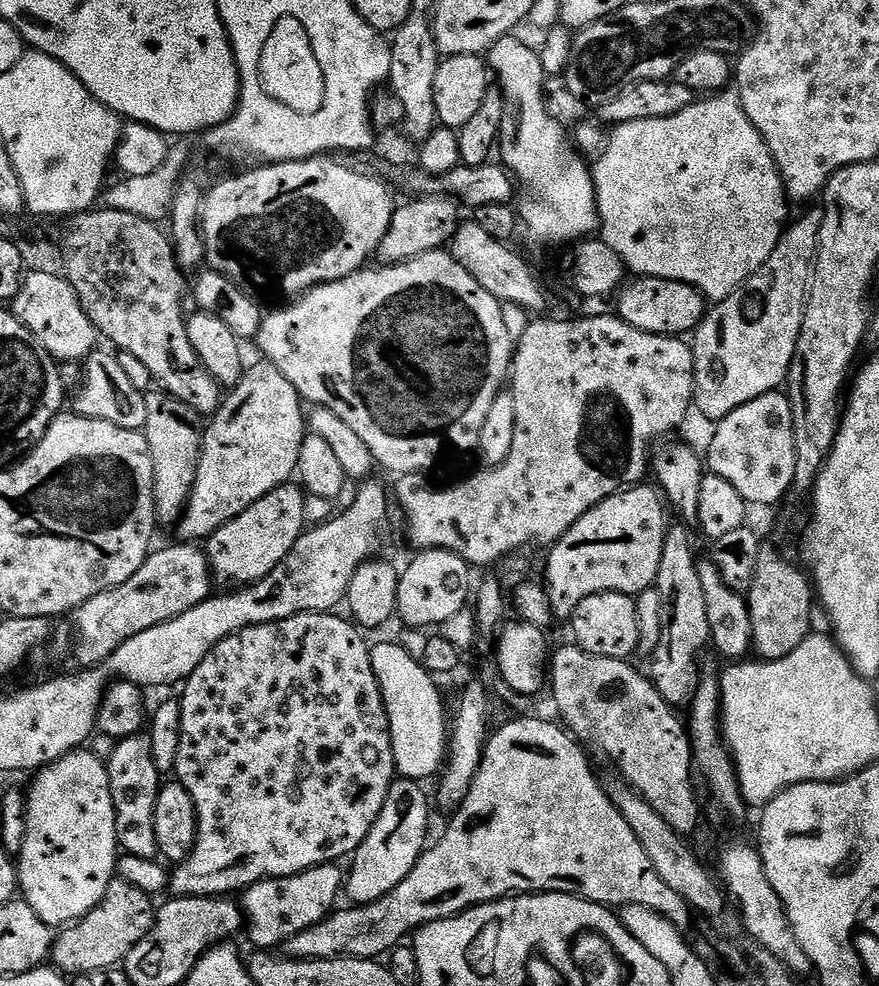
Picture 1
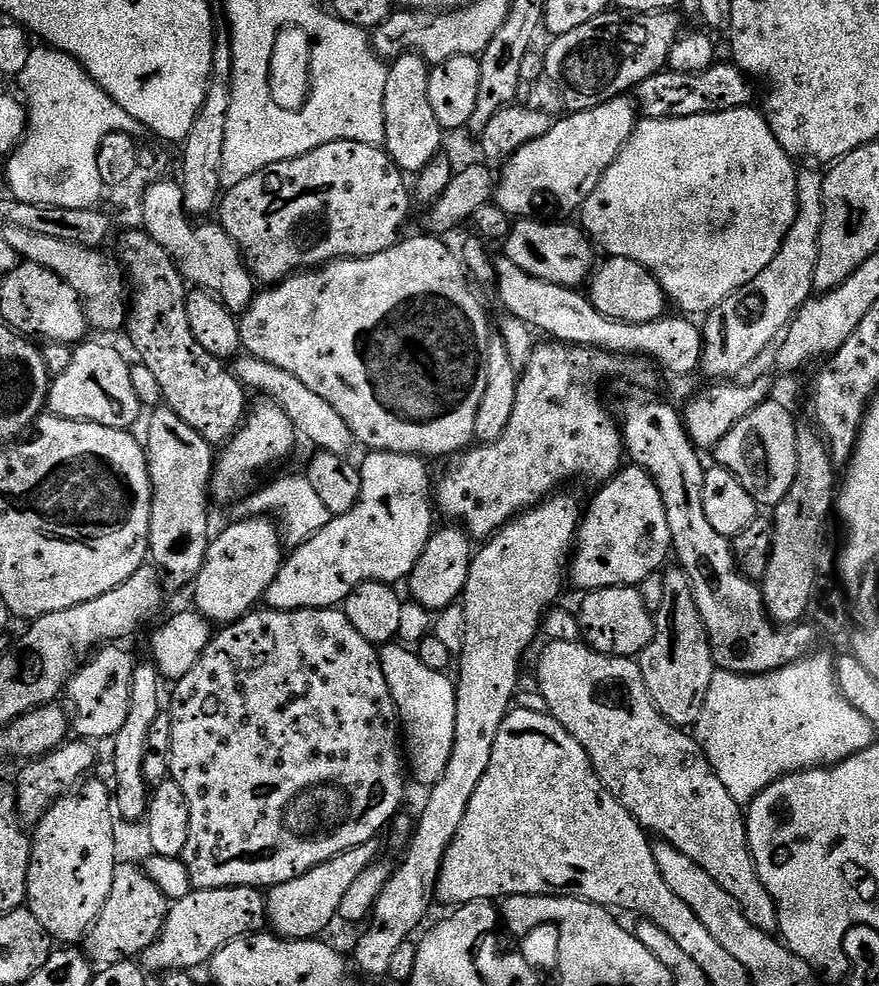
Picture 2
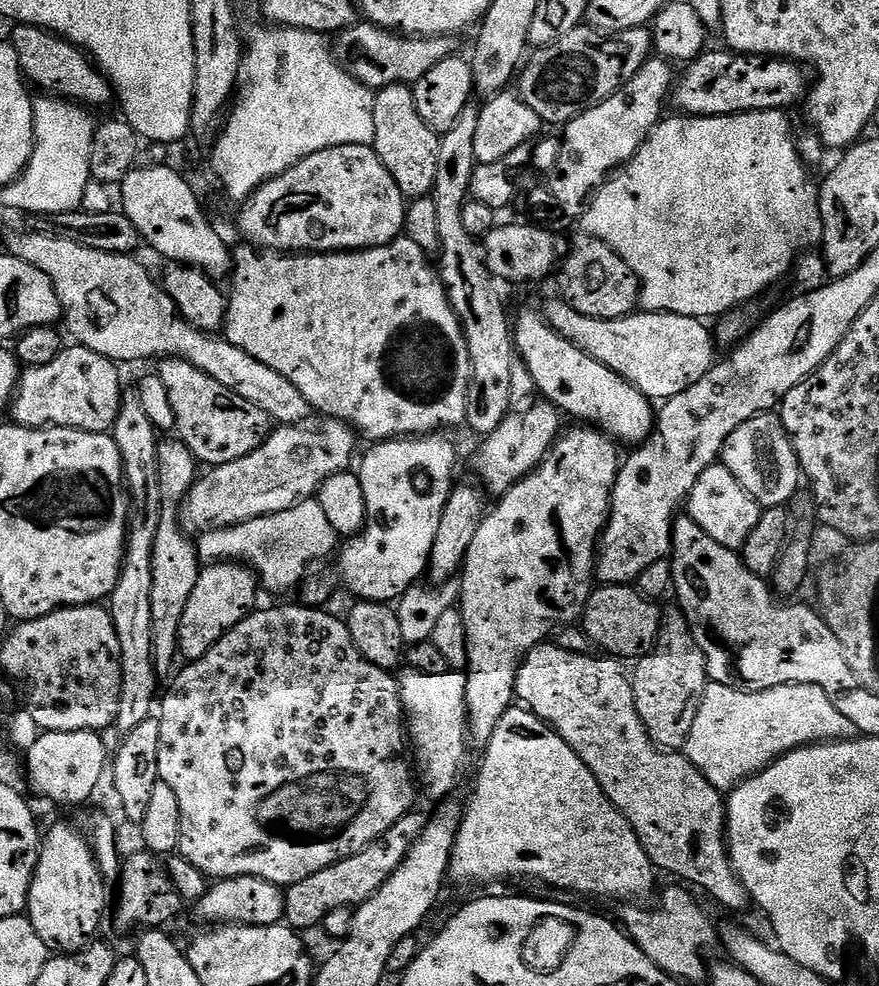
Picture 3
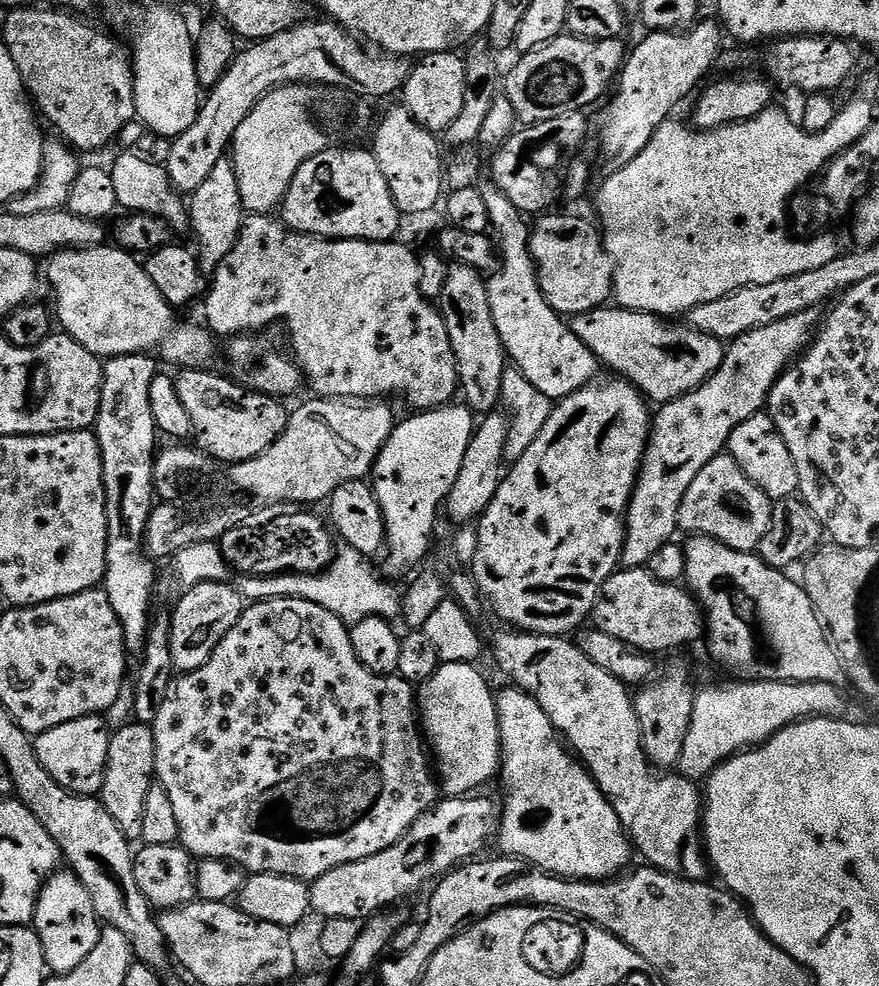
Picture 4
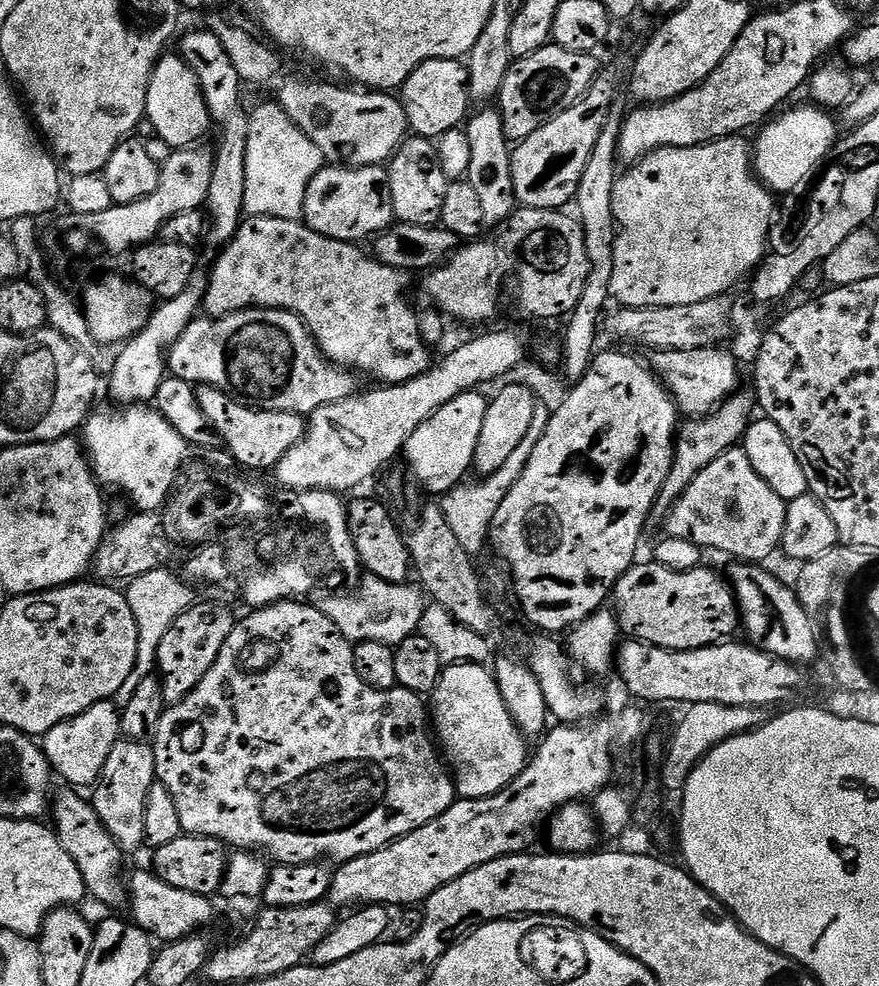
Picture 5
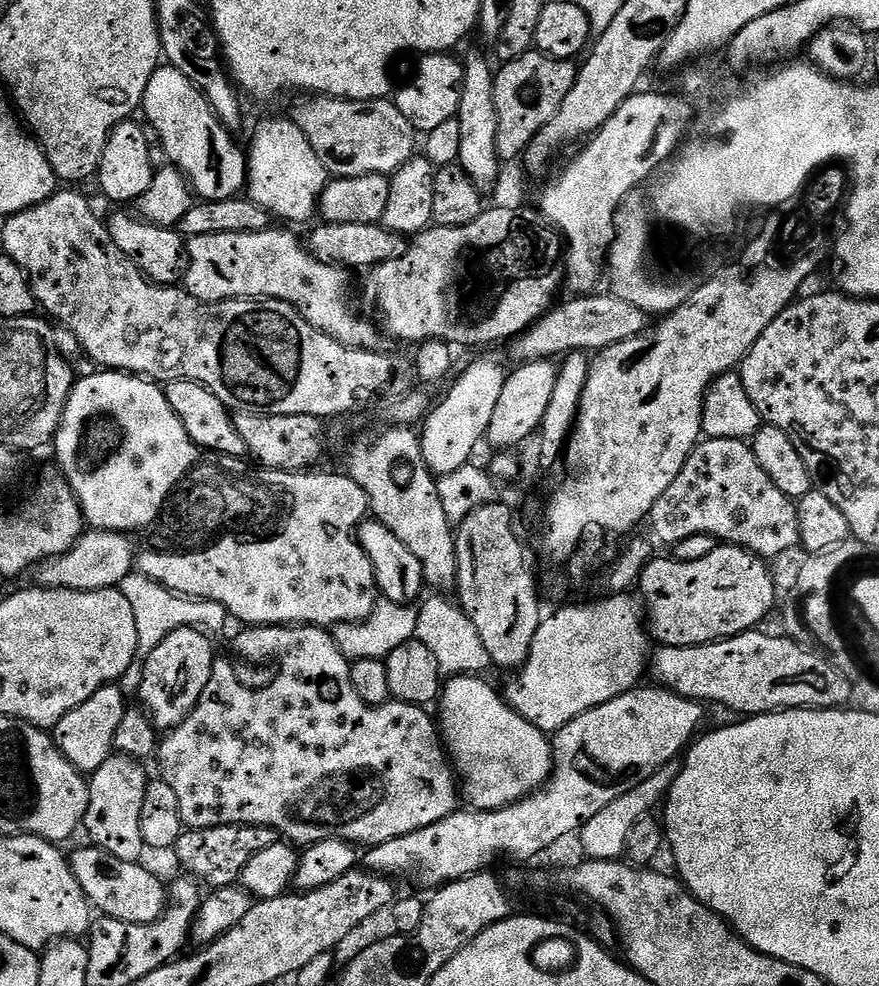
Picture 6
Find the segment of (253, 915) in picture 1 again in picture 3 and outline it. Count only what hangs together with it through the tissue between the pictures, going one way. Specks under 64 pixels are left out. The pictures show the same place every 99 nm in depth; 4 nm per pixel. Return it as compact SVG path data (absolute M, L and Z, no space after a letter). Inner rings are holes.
M419 810L406 813L386 834L372 844L367 844L362 851L345 860L326 866L326 870L318 870L318 874L310 874L310 878L302 878L302 882L287 885L284 893L284 914L287 923L297 930L323 925L326 914L339 908L352 908L366 903L398 870L408 856L412 844L423 834L426 816Z

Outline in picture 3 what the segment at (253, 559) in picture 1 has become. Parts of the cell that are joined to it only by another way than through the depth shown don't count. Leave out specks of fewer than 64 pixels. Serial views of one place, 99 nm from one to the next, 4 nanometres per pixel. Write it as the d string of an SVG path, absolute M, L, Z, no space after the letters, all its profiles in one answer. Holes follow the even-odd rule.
M208 562L201 567L200 577L198 582L194 585L193 592L190 593L190 602L186 602L186 614L182 614L182 626L180 627L180 647L178 649L181 657L185 656L185 661L191 662L194 660L200 660L203 656L212 649L212 647L218 643L226 633L234 626L238 626L238 622L245 620L248 615L253 611L254 605L252 603L256 600L256 584L258 588L258 577L251 567L244 562Z

